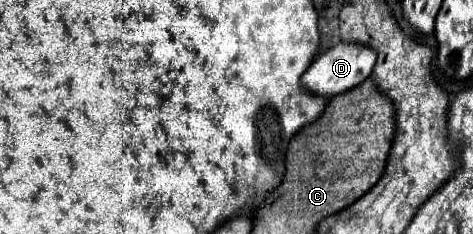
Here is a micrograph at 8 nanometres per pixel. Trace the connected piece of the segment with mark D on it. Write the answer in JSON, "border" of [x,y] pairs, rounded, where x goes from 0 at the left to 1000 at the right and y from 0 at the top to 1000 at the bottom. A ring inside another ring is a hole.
{"border":[[[712,184],[708,201],[700,201],[696,218],[687,218],[683,235],[674,235],[658,286],[645,303],[645,321],[636,329],[636,372],[662,406],[700,423],[708,406],[721,406],[729,389],[742,389],[746,372],[763,363],[780,321],[784,295],[793,278],[793,218],[784,201],[772,209],[772,192],[738,192],[738,184]]]}

